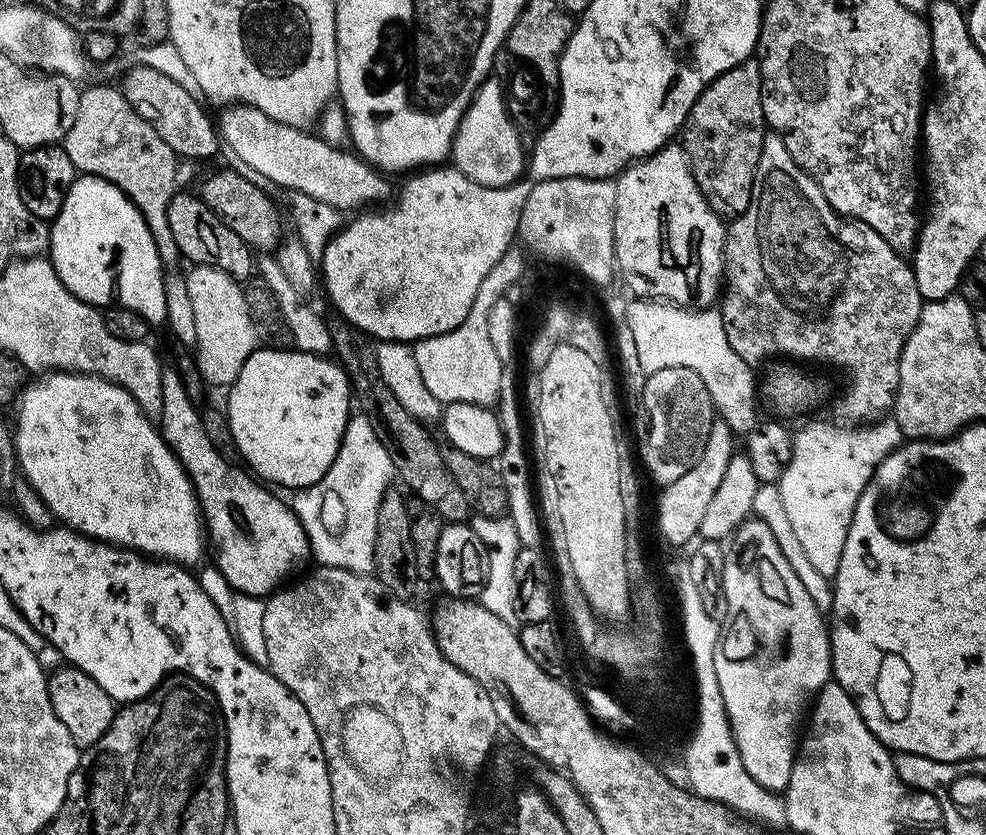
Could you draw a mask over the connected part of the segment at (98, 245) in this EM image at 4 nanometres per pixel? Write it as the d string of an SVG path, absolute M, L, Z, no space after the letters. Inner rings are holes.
M81 175L70 186L62 202L62 210L51 221L48 252L58 278L79 300L93 306L119 305L140 312L150 326L163 325L167 321L164 281L166 268L160 263L160 255L154 246L152 231L146 226L142 214L130 202L130 198L118 186L103 180L101 176Z

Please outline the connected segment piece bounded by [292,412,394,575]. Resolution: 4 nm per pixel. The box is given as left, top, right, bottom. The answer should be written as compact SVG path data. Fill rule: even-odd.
M362 412L351 415L343 432L339 452L335 456L330 470L318 482L310 487L295 491L292 509L305 528L313 557L317 563L329 568L348 569L351 572L367 575L375 569L373 562L374 542L377 538L378 506L387 492L394 469L389 452L385 450L383 440L376 432L371 420Z

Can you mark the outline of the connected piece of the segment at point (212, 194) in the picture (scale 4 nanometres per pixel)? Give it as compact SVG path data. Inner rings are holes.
M224 168L221 172L210 173L204 180L200 197L250 248L260 252L273 251L282 240L278 210L271 198L255 184L257 181L249 178L243 171L240 172L231 172Z

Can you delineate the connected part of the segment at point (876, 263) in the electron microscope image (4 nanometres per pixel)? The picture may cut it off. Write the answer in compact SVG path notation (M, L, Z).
M765 135L762 142L762 154L758 158L758 170L754 174L750 206L742 215L735 217L727 225L724 234L724 279L722 284L724 287L722 303L719 305L718 311L724 317L726 338L730 338L730 346L734 346L734 352L749 366L757 366L756 364L762 363L763 360L771 361L773 358L791 358L796 362L821 360L824 364L837 364L838 367L848 371L848 389L841 394L840 400L836 400L832 404L832 412L837 416L833 417L837 421L860 426L865 422L875 422L893 411L898 390L898 366L902 358L902 350L926 303L918 290L916 272L911 263L901 253L896 252L894 246L890 246L890 242L886 242L886 238L882 238L882 234L878 234L878 230L866 226L861 220L849 220L834 211L830 202L826 202L826 194L822 194L818 182L814 182L814 178L810 178L810 174L806 174L806 170L802 170L802 166L798 166L798 162L794 162L794 158L790 158L790 150L786 150L786 142L781 136Z

